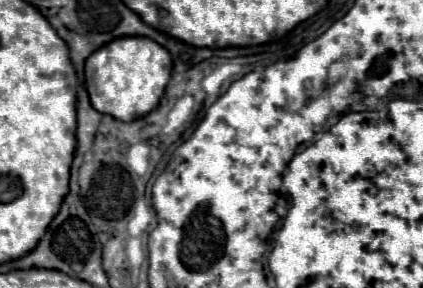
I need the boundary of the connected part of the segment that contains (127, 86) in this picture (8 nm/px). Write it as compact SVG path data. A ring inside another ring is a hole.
M147 36L117 38L95 50L85 64L85 80L91 104L101 114L109 114L123 122L141 118L159 104L171 72L171 54Z

